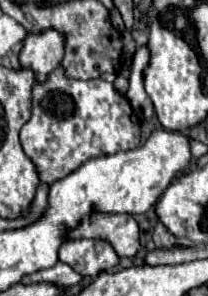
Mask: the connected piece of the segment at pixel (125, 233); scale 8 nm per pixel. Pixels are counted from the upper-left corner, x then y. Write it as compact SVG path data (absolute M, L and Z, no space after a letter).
M95 213L77 229L67 233L67 239L95 237L107 239L121 257L133 257L139 251L139 227L131 215L101 215Z

